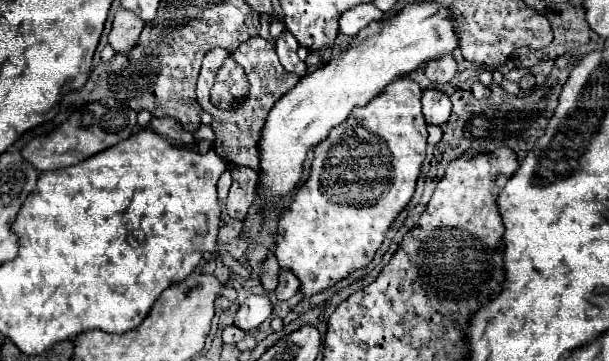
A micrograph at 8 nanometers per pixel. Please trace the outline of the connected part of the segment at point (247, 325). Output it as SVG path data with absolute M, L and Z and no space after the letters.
M252 294L238 308L238 312L234 316L234 324L240 330L250 332L250 330L256 330L270 316L272 316L272 302L270 302L270 298L268 296L260 296L260 294Z

